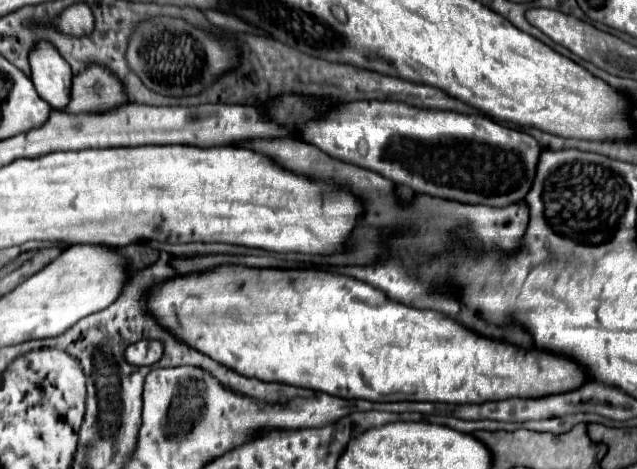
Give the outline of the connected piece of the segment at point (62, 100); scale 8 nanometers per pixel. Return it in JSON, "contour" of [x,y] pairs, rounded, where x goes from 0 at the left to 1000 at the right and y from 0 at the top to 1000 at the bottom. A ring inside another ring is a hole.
{"contour":[[[61,90],[49,111],[49,171],[58,200],[83,230],[99,239],[111,213],[111,145],[83,98]]]}

